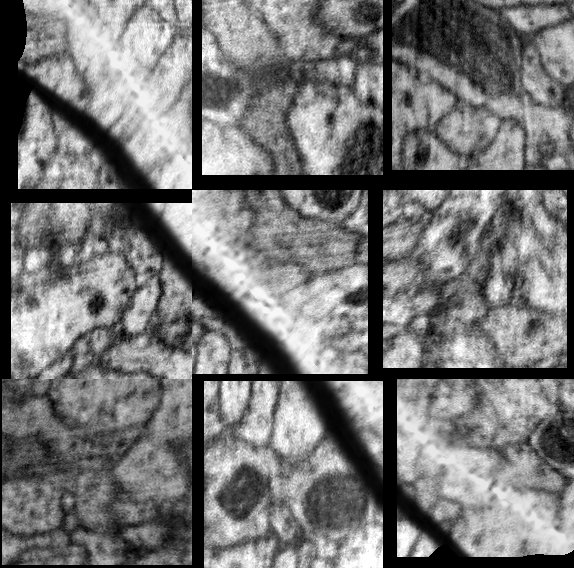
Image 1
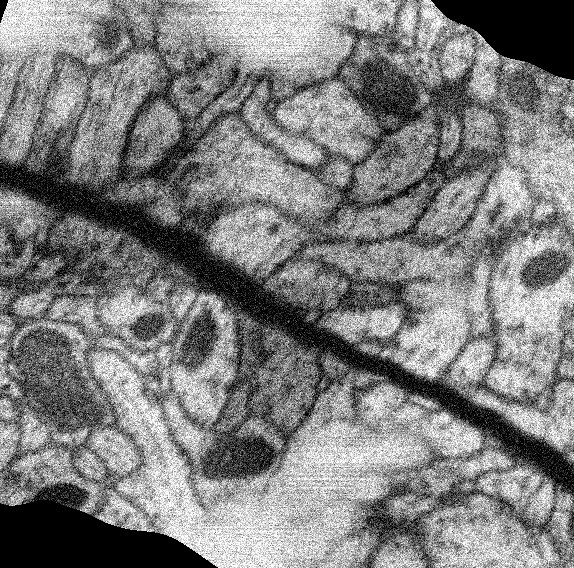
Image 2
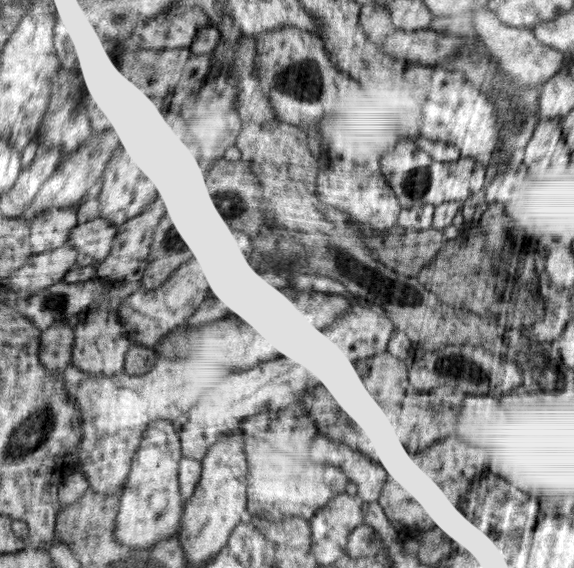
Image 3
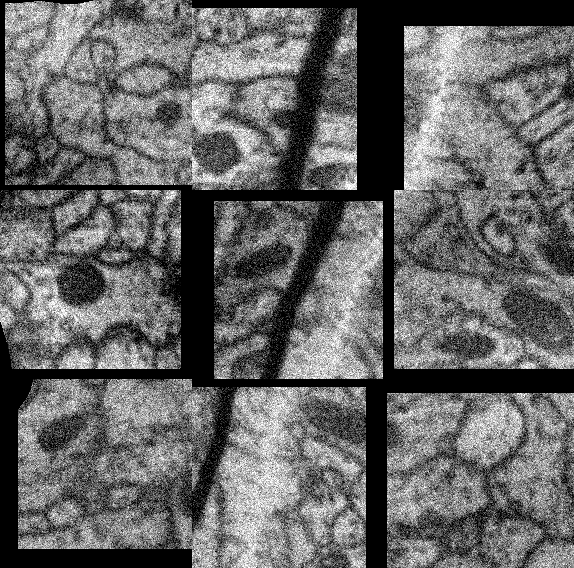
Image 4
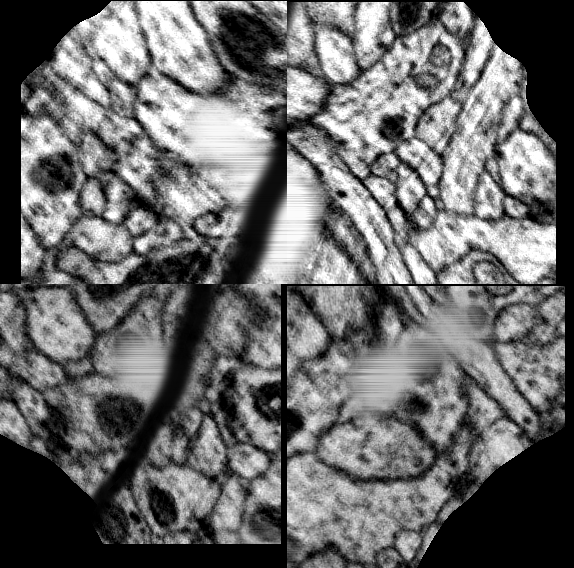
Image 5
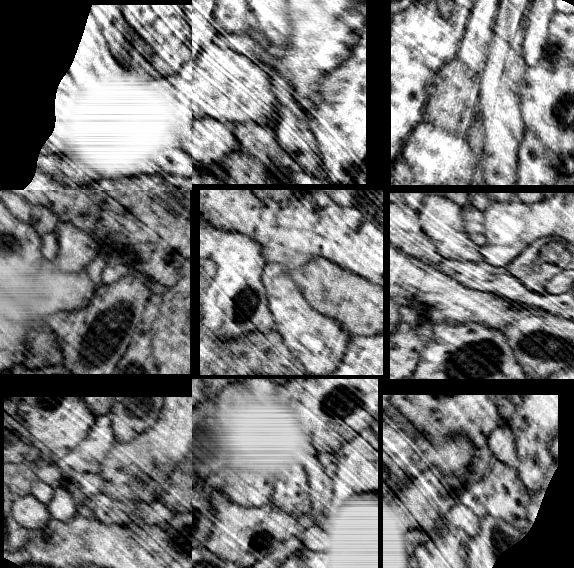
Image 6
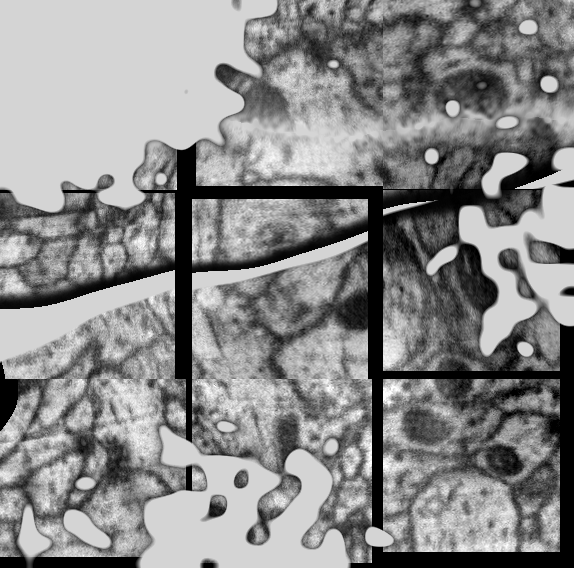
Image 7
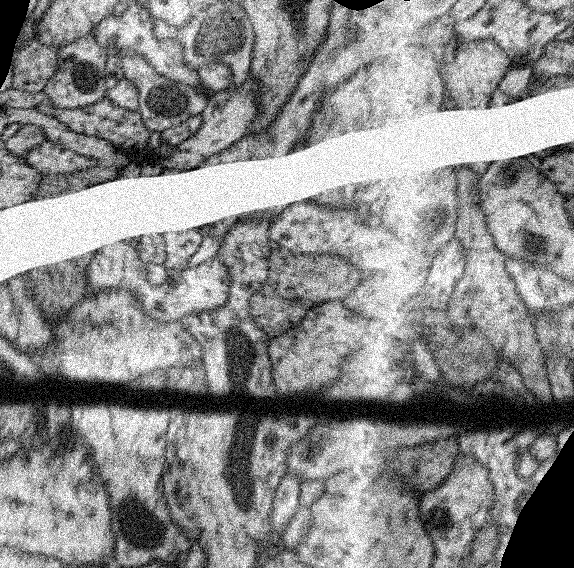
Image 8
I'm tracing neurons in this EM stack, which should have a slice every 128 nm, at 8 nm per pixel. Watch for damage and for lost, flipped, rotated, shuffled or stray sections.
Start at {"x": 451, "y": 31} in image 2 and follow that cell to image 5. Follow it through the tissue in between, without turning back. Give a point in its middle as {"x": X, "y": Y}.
{"x": 122, "y": 92}

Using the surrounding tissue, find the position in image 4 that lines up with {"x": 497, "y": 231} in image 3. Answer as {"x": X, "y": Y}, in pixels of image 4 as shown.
{"x": 489, "y": 197}

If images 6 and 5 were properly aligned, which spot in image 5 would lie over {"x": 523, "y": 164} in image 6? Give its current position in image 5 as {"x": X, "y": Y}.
{"x": 475, "y": 191}

